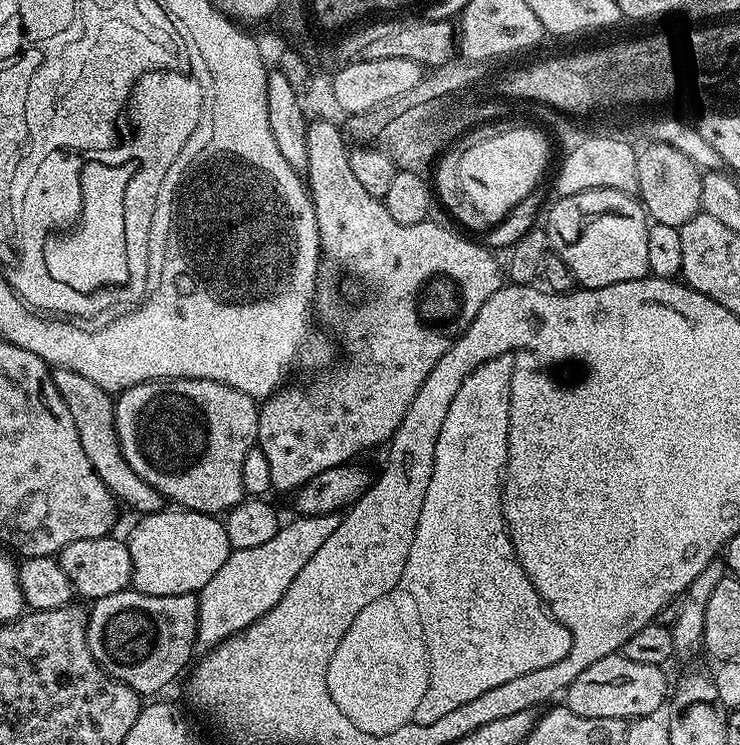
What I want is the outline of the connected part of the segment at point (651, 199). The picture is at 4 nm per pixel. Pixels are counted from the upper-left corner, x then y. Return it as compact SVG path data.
M648 142L645 145L645 148L641 147L636 154L636 191L638 199L643 204L644 211L651 223L674 226L680 229L686 222L690 222L690 218L694 218L702 210L700 207L700 199L702 198L701 169L696 168L694 162L690 162L690 158L686 158L686 154L679 153L672 146L655 142Z

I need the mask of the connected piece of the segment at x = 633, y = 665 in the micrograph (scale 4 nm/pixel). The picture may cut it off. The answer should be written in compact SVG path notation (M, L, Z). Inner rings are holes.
M622 654L615 656L607 656L602 658L602 662L594 662L594 666L588 667L586 670L582 670L582 674L578 674L578 678L574 678L574 682L570 682L566 693L566 707L570 710L574 710L574 714L582 714L582 718L618 718L619 720L634 720L638 716L654 716L661 710L660 707L665 707L666 701L670 696L670 684L668 688L668 680L664 677L665 669L661 666L646 666L646 662L630 662L630 658L626 658Z

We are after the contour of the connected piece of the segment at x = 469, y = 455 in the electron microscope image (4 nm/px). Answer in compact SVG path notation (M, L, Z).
M511 352L494 354L486 362L482 362L458 386L458 394L454 394L454 402L450 402L450 410L446 410L446 418L442 418L442 430L438 430L438 442L434 446L430 486L426 486L426 498L422 498L422 510L418 514L418 526L414 530L414 542L410 542L410 554L406 558L406 566L402 570L402 578L398 578L398 592L408 594L414 602L416 620L420 624L420 640L424 648L426 662L426 696L416 710L416 724L438 722L442 714L450 714L450 710L458 710L458 706L466 706L466 702L474 702L486 694L486 690L494 690L494 686L502 686L522 674L530 674L530 670L543 670L545 666L554 666L561 658L570 654L572 639L570 630L562 626L555 616L544 606L540 595L534 590L522 562L512 545L508 533L508 523L504 520L502 510L502 494L504 493L504 470L508 467L508 435L510 434L510 394L512 393L512 371L515 355Z

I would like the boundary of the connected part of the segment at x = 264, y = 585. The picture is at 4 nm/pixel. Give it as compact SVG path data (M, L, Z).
M337 511L321 516L300 516L293 519L289 524L287 521L281 526L278 534L274 534L274 538L270 538L270 542L265 542L262 546L233 550L226 558L226 562L222 562L218 574L214 574L214 578L210 578L210 582L206 582L206 586L198 593L196 644L199 647L202 646L201 649L215 648L221 640L238 634L246 626L258 622L258 618L262 618L262 614L266 614L274 606L278 606L282 594L286 594L286 590L290 590L290 582L294 582L294 578L298 578L298 570L302 570L302 566L306 566L306 562L310 562L310 558L314 558L314 554L322 547L322 542L326 542L326 538L330 538L330 534L334 534L334 530L338 530L342 516Z

